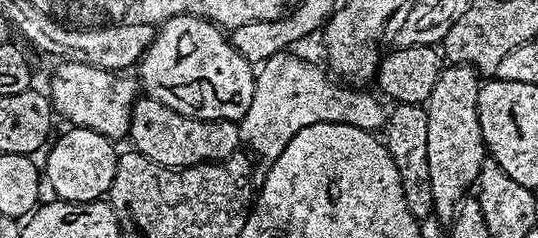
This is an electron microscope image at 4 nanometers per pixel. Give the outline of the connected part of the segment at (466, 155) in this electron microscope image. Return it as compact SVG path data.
M447 65L432 88L432 96L425 102L428 116L428 176L432 180L432 200L434 201L433 217L439 220L453 219L454 213L467 197L466 189L478 181L478 173L488 155L486 145L480 132L478 119L478 91L480 75L470 66Z

